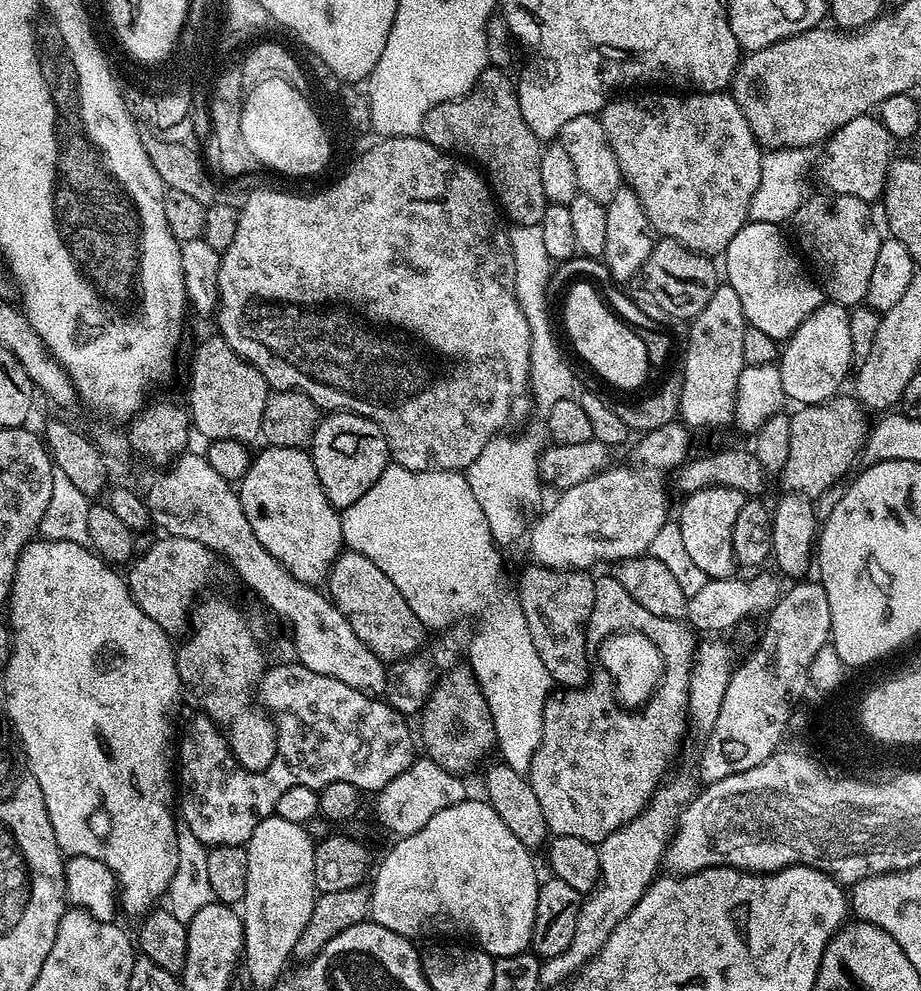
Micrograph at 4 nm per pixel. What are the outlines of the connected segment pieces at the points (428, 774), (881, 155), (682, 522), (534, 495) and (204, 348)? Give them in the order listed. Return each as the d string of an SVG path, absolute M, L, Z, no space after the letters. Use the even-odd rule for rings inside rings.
M427 758L413 759L405 772L386 782L386 786L375 793L376 814L386 827L396 828L397 837L418 834L424 821L434 818L438 810L446 810L446 806L454 806L465 800L464 784L460 780L463 779L457 773L448 772L438 762Z
M865 114L854 118L833 132L823 145L824 153L818 156L820 180L828 187L825 189L829 193L846 194L869 202L879 201L884 195L888 167L897 155L896 147L897 141L875 115Z
M709 487L683 497L678 523L682 530L682 543L692 561L713 581L724 582L737 571L738 565L732 553L732 527L738 522L738 510L742 510L745 493L724 487Z
M528 432L525 436L508 436L509 434L497 434L492 437L490 442L486 442L486 446L482 446L482 454L478 454L478 458L474 458L474 462L470 462L470 466L466 470L468 481L470 482L470 490L474 490L474 499L478 501L478 506L482 506L482 514L486 514L486 522L490 526L490 534L496 539L497 545L512 544L516 539L523 537L526 532L526 524L524 528L524 507L527 506L528 500L536 500L540 496L540 486L542 487L541 474L539 472L539 460L542 451L542 443L540 444L540 436L536 432Z
M219 334L208 336L196 348L192 356L192 381L188 384L188 404L186 411L190 424L204 435L205 441L210 440L242 440L252 442L255 436L261 435L262 410L266 410L266 402L270 395L268 382L258 369L242 359L239 354L227 345Z

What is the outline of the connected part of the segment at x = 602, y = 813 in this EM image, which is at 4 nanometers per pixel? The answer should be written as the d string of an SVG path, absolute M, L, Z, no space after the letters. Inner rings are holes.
M597 575L595 581L594 610L590 610L588 619L589 641L600 642L615 632L629 630L654 638L663 660L660 683L647 704L639 710L626 710L620 724L616 724L616 720L608 720L612 728L620 728L621 731L620 736L608 736L608 744L600 744L600 752L608 752L608 756L596 756L604 772L588 776L592 760L580 760L580 764L548 764L548 736L542 734L526 775L538 803L542 805L542 815L546 817L546 826L552 836L582 838L599 846L652 801L684 740L684 731L689 731L688 683L692 677L698 640L688 634L680 636L681 621L650 614L631 597L615 575ZM616 748L624 748L624 752L620 752L624 760L616 756ZM584 784L592 784L592 788L584 788Z

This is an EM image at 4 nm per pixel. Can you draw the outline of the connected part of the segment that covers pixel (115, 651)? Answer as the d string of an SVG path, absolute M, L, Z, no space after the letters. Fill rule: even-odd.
M36 538L24 545L24 549L20 551L20 557L16 563L16 573L12 579L12 592L8 595L6 607L8 607L8 617L6 623L12 633L12 653L8 659L8 664L2 670L4 676L4 692L8 697L4 700L4 708L8 711L8 720L16 727L16 732L20 735L20 744L24 747L24 756L28 759L27 771L38 782L38 786L42 786L42 798L46 802L46 810L50 814L50 826L54 826L54 838L58 842L61 852L68 856L85 856L86 858L98 858L98 862L102 862L116 876L116 883L119 888L118 900L122 905L124 903L124 912L128 916L136 916L135 918L143 918L157 907L156 899L163 897L170 886L170 878L174 878L174 870L178 870L178 842L176 841L176 825L177 817L174 815L174 764L168 761L168 743L173 743L174 732L172 736L172 723L176 720L176 707L180 704L180 696L182 700L182 689L180 679L178 678L178 670L176 669L176 648L174 640L169 633L162 630L162 626L158 626L158 622L154 622L154 618L150 618L146 614L142 614L142 610L138 606L138 602L134 602L134 598L128 589L128 581L123 575L120 576L113 565L108 564L101 556L96 555L91 547L75 544L70 541L49 540L45 538Z

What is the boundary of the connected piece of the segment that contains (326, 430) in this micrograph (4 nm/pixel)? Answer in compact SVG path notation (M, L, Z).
M329 411L314 430L310 455L318 482L326 490L326 498L336 509L343 510L354 506L382 474L390 462L387 440L382 430L372 420L350 411Z

